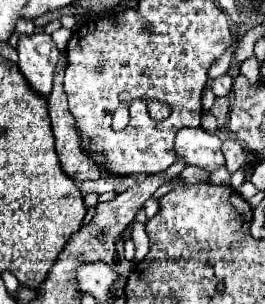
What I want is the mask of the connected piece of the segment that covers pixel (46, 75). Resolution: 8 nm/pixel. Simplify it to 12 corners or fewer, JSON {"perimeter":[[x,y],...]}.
{"perimeter":[[46,32],[22,34],[18,68],[42,96],[52,90],[58,48]]}

